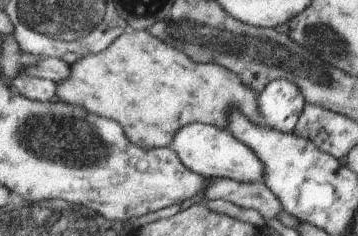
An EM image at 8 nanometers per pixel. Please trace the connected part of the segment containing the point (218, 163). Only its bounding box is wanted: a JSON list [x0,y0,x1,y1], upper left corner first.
[172,123,263,183]

